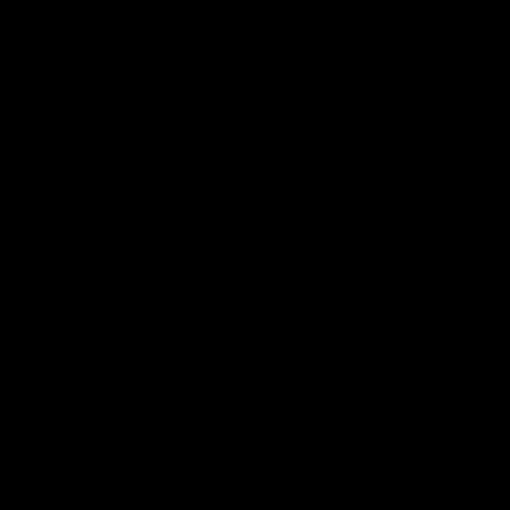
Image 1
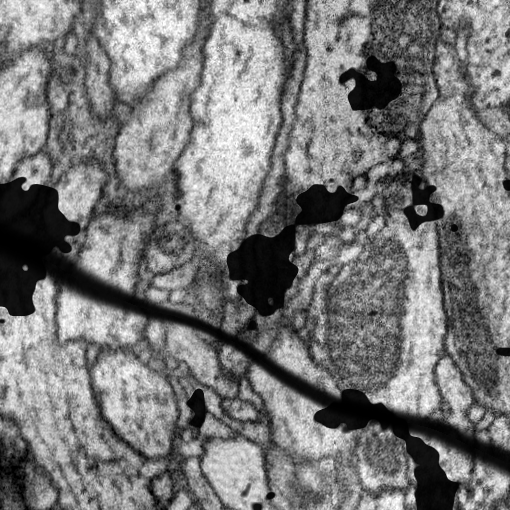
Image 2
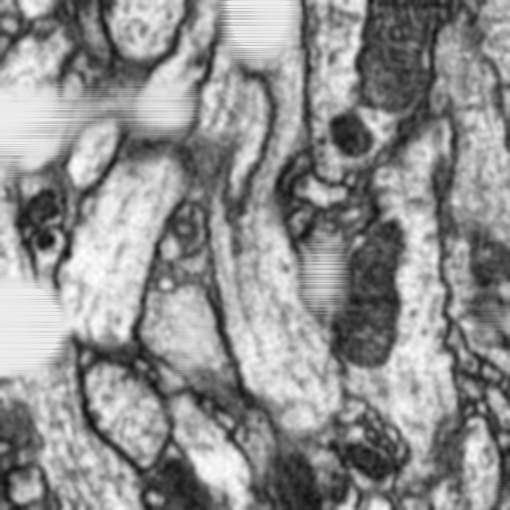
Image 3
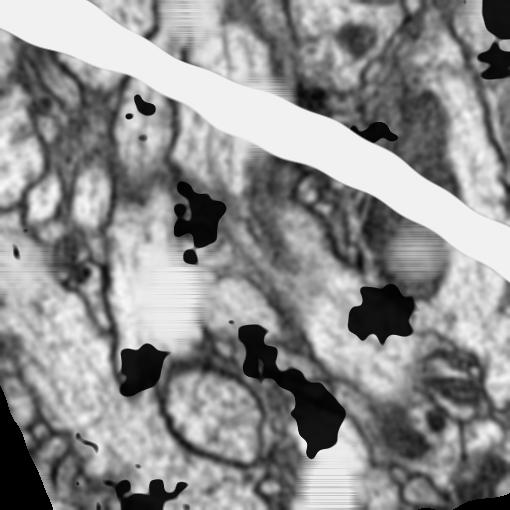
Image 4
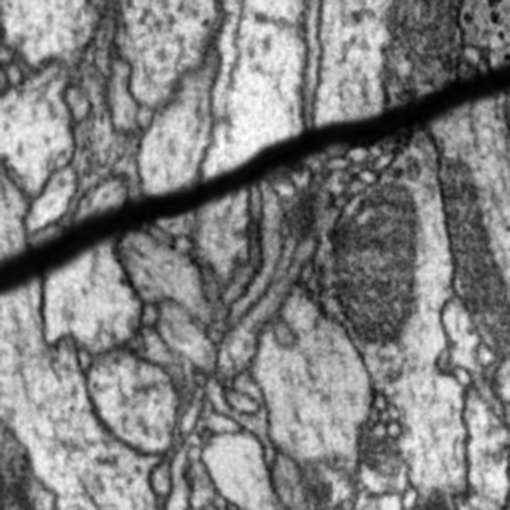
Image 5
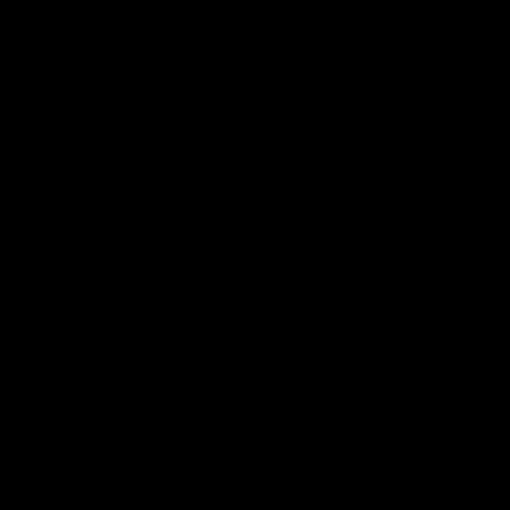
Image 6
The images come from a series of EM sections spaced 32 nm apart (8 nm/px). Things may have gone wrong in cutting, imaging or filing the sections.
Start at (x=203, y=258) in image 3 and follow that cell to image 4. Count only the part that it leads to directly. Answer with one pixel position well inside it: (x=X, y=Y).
(x=223, y=257)

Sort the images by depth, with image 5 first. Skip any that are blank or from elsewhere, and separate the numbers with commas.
5, 2, 4, 3

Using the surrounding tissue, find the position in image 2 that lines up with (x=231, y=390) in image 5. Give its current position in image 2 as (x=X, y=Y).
(x=233, y=399)

